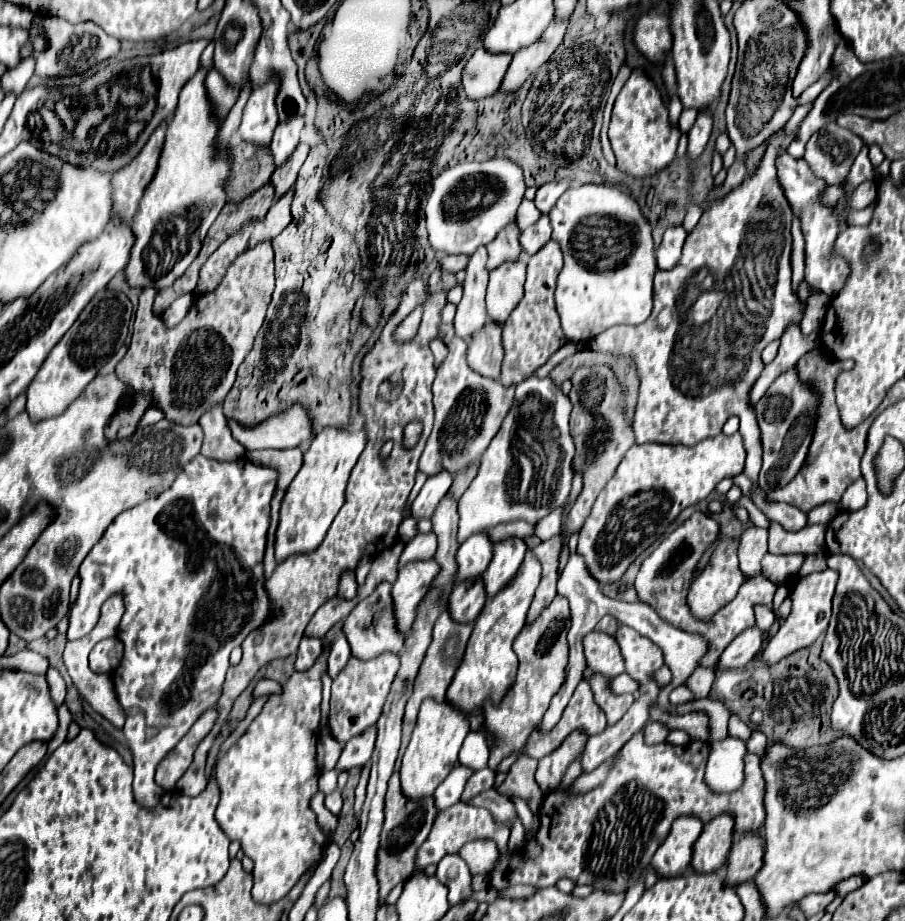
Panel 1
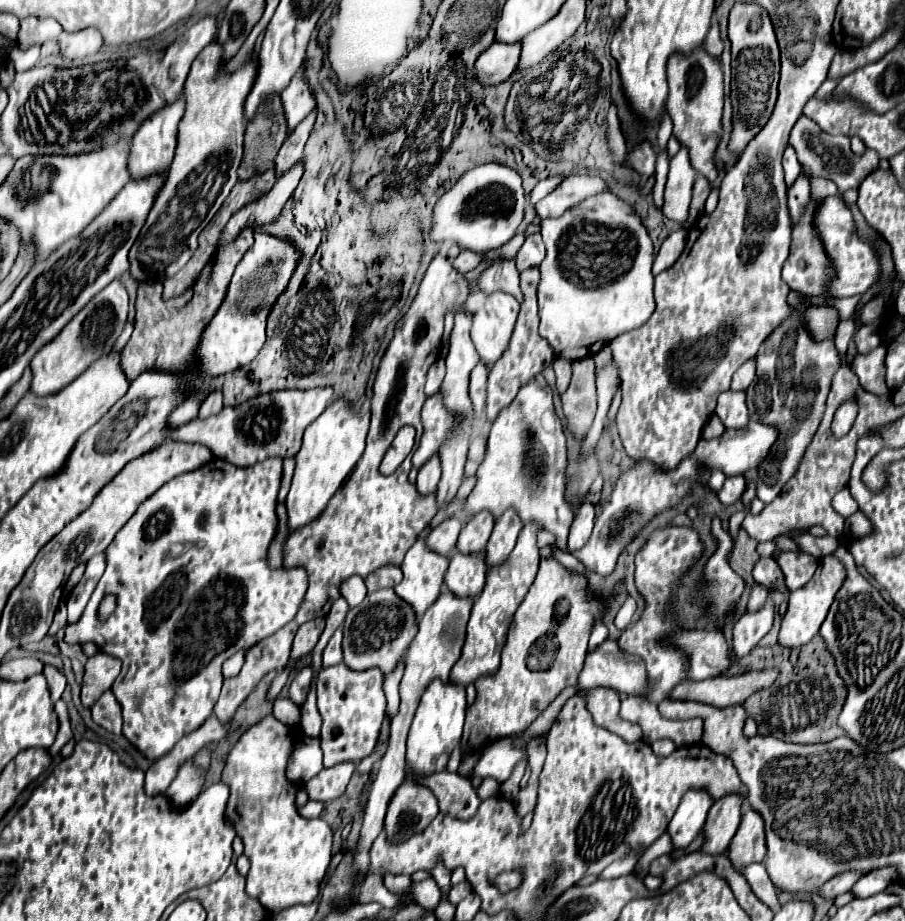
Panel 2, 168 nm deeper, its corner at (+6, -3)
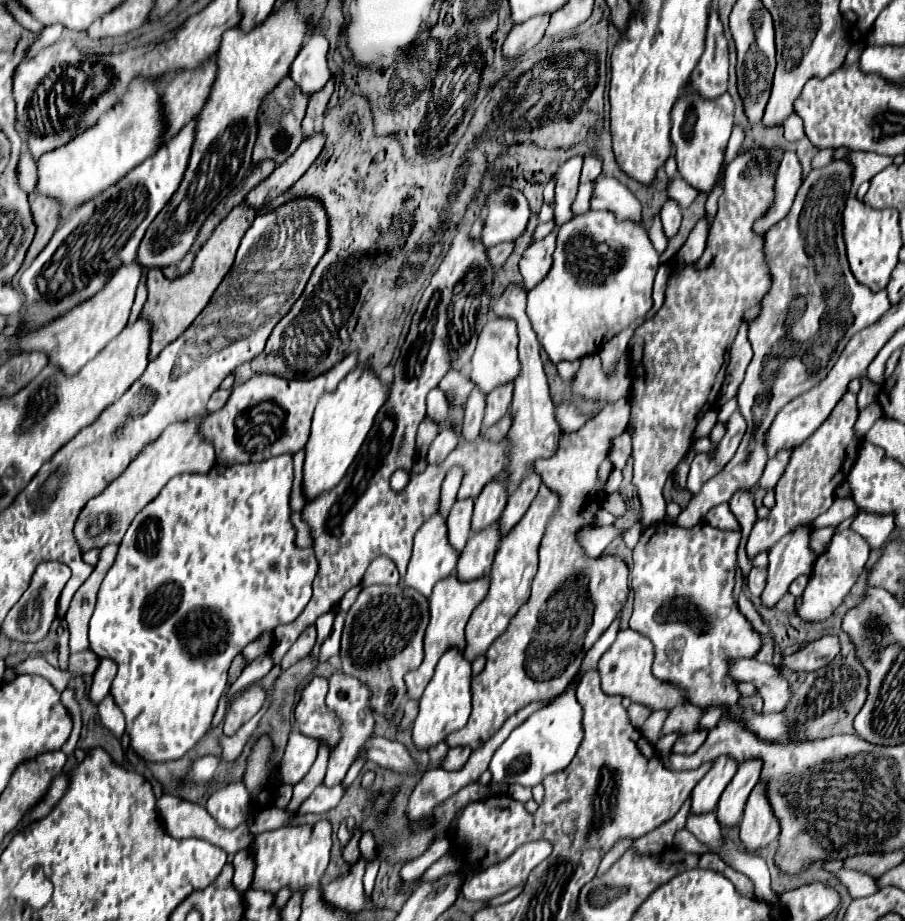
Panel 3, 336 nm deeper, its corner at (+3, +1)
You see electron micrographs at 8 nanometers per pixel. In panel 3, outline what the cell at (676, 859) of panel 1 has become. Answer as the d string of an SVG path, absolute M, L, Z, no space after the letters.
M726 755L718 757L712 765L712 769L698 781L698 785L692 789L690 795L690 815L704 815L716 809L718 799L730 779L734 777L738 769L738 763Z

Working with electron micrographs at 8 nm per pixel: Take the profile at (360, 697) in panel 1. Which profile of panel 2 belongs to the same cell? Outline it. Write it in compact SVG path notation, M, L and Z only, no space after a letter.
M343 663L323 667L317 675L317 707L323 717L323 767L333 767L345 761L359 763L377 745L381 723L385 717L383 673L379 669L353 671Z

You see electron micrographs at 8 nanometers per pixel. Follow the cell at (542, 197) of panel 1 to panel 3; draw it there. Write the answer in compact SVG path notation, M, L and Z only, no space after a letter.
M598 177L594 181L592 191L592 209L608 209L616 213L618 219L636 219L640 221L640 201L624 187L620 181L612 177Z

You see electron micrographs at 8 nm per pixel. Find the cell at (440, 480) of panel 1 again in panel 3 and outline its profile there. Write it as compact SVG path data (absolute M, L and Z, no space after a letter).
M442 429L440 435L432 441L428 451L428 465L440 465L450 455L450 451L458 445L458 439L452 429Z

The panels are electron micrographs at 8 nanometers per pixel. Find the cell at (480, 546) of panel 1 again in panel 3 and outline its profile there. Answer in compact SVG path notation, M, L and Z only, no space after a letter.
M488 483L474 503L472 533L478 533L484 527L490 527L492 523L496 523L504 511L504 507L506 507L504 483Z

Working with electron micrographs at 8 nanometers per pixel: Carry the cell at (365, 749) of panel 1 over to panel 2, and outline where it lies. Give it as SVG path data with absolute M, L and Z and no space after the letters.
M339 763L331 769L323 769L311 781L305 783L305 791L311 801L329 803L345 793L345 787L355 771L355 763Z

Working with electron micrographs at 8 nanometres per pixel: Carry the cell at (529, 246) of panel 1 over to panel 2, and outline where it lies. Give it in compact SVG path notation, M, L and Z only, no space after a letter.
M527 235L523 247L519 249L515 257L517 269L525 271L529 267L539 267L543 259L545 259L545 245L543 245L541 235Z

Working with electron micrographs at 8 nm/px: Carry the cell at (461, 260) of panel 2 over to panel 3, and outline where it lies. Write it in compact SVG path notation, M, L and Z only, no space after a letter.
M500 243L500 245L490 247L490 249L486 251L490 265L492 265L492 267L500 267L500 265L508 259L508 255L512 253L512 249L514 249L514 243Z

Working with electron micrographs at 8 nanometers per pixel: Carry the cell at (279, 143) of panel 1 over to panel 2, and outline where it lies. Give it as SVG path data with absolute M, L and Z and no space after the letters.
M305 65L299 69L299 73L291 79L291 83L281 93L289 131L293 131L305 119L305 115L315 107L315 95L303 71L305 71Z

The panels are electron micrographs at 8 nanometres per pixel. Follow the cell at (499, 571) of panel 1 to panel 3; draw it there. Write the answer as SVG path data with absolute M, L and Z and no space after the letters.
M532 473L528 475L528 479L516 489L514 495L508 497L508 503L506 503L506 509L498 521L498 529L500 529L500 535L508 535L512 531L512 527L524 517L524 513L528 511L532 499L536 497L538 493L538 487L540 487L540 475Z

